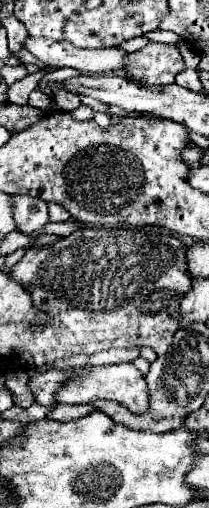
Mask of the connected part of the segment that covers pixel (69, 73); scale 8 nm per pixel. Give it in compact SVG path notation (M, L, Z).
M59 68L55 70L54 72L51 72L44 76L40 83L38 83L39 86L47 85L48 83L52 81L64 81L66 79L70 79L72 77L77 77L78 75L81 75L80 71L74 68Z

